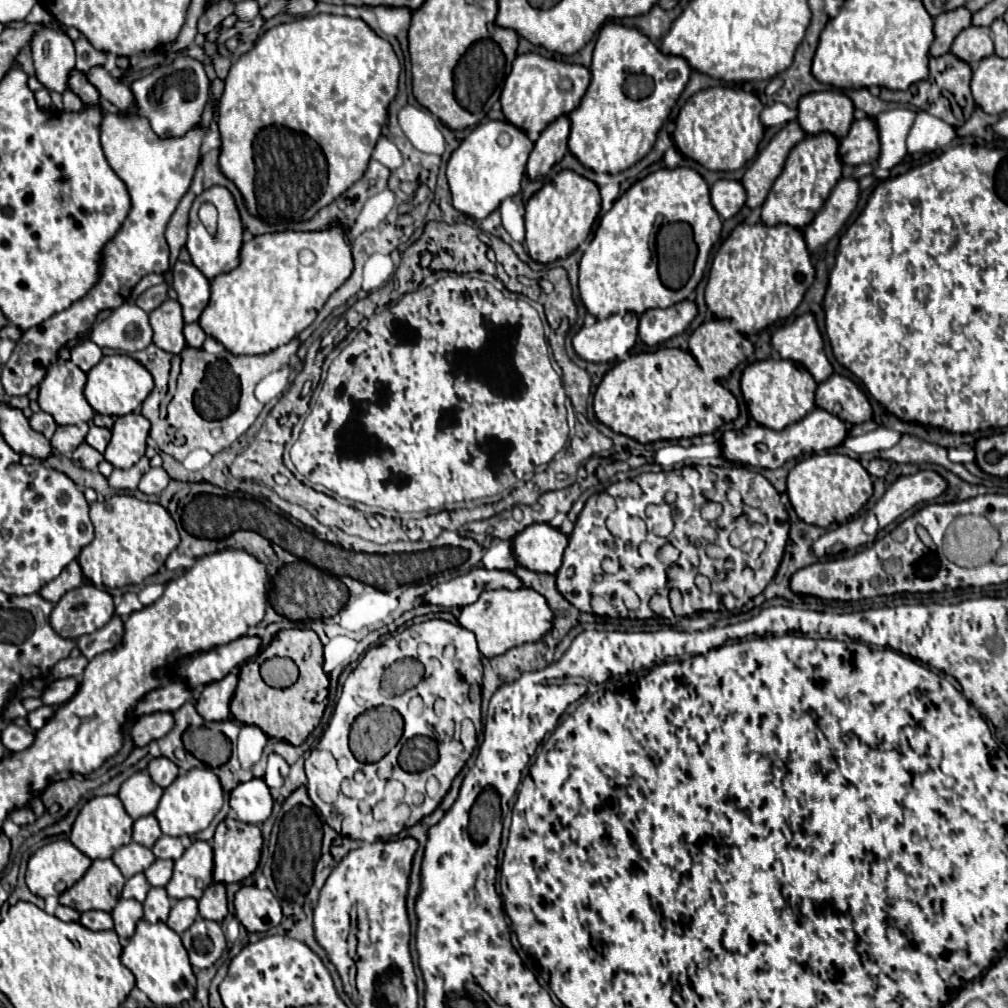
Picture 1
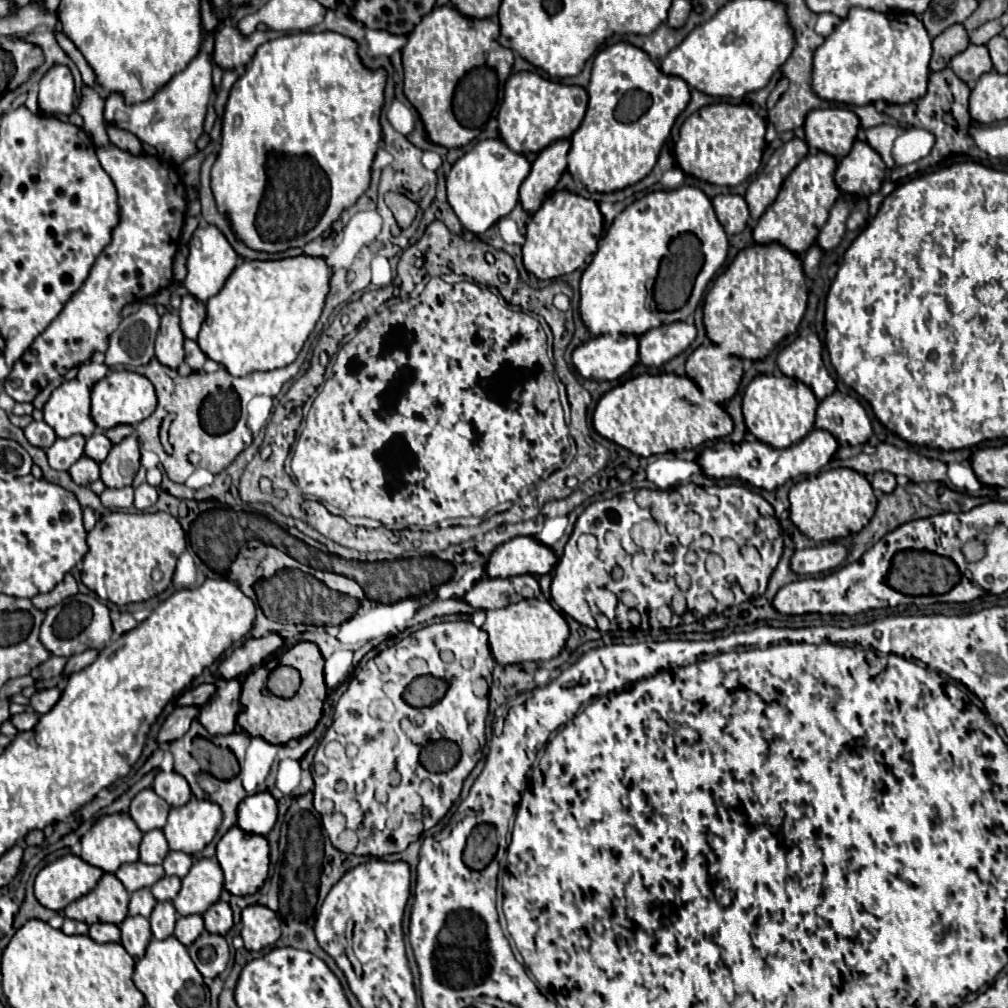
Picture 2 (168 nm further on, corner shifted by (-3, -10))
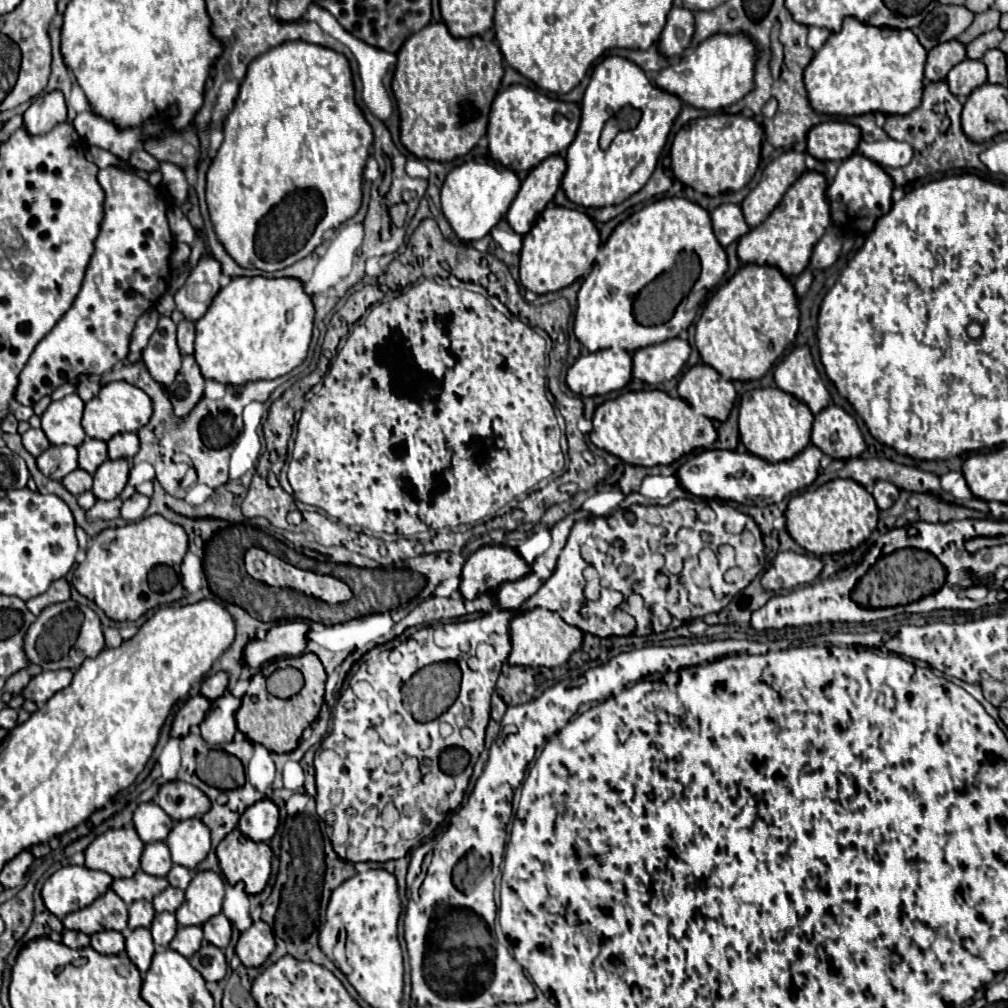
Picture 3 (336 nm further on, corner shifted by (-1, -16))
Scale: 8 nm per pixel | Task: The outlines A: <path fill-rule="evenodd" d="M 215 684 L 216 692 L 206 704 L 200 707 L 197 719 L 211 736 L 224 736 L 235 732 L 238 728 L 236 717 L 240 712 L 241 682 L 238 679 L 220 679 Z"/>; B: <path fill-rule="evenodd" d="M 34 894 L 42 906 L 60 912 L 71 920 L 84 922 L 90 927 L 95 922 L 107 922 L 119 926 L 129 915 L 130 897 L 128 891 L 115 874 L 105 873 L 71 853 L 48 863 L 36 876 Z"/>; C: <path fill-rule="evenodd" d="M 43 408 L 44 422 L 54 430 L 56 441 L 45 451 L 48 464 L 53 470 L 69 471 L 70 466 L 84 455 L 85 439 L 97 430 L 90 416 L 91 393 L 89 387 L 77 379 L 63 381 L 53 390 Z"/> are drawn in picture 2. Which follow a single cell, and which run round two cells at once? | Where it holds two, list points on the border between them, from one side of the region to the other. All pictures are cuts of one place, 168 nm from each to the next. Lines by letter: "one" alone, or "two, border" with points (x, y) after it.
A: one
B: two, border (104, 872), (92, 889), (72, 901), (63, 910)
C: two, border (57, 438), (65, 438), (74, 434), (82, 435), (85, 438)

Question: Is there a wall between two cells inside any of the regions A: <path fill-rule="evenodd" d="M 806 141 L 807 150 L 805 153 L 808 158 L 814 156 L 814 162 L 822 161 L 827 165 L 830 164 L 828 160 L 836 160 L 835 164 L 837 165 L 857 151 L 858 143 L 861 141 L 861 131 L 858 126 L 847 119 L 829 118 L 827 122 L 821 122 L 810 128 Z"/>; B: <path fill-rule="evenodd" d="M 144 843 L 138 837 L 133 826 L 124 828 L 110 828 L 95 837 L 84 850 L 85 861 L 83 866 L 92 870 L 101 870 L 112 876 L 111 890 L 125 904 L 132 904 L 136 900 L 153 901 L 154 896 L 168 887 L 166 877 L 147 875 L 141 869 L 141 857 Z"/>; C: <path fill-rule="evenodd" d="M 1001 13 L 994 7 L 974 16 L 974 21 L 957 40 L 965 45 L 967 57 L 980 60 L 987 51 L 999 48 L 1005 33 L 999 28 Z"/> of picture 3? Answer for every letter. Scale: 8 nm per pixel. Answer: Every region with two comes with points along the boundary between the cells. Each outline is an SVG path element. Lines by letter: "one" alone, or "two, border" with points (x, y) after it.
A: one
B: two, border (140, 869), (128, 877), (113, 879)
C: two, border (998, 27), (981, 33), (965, 45)

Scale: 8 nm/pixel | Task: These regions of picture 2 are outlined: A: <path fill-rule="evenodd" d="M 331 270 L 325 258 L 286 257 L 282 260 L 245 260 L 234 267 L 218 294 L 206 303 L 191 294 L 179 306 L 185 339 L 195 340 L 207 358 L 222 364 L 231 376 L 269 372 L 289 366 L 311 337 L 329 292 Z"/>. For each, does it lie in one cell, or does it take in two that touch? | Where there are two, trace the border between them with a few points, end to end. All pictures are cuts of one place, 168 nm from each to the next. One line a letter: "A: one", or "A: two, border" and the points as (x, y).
A: two, border (205, 303), (205, 317), (195, 340)

